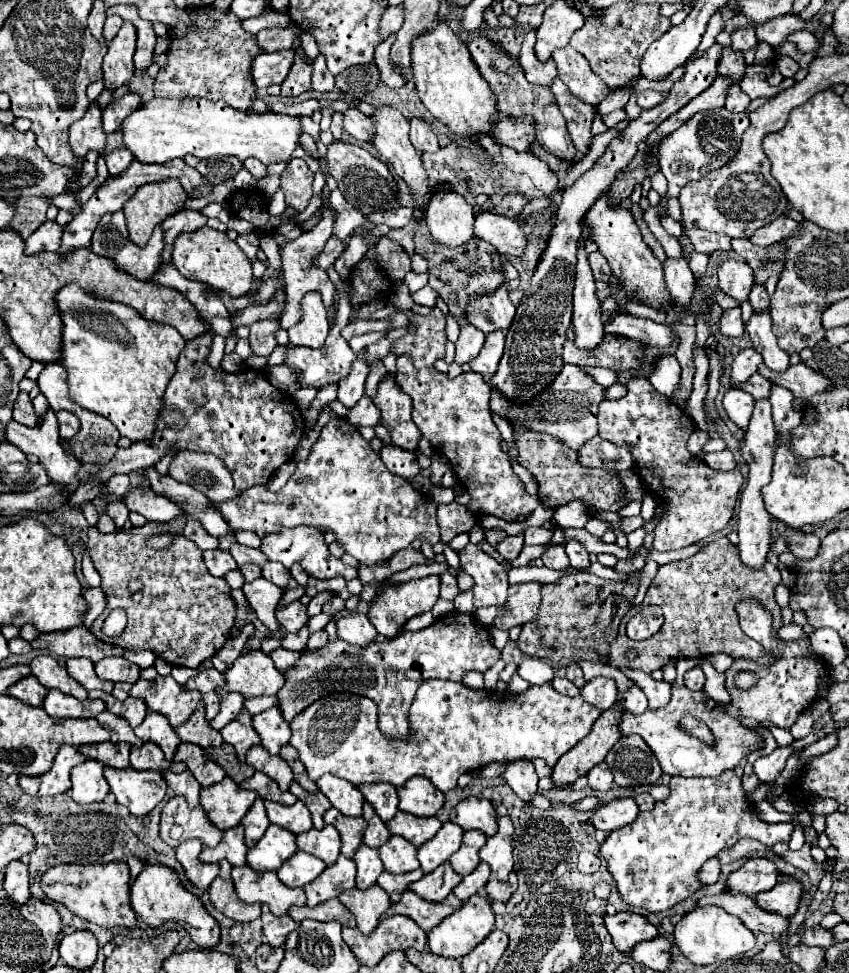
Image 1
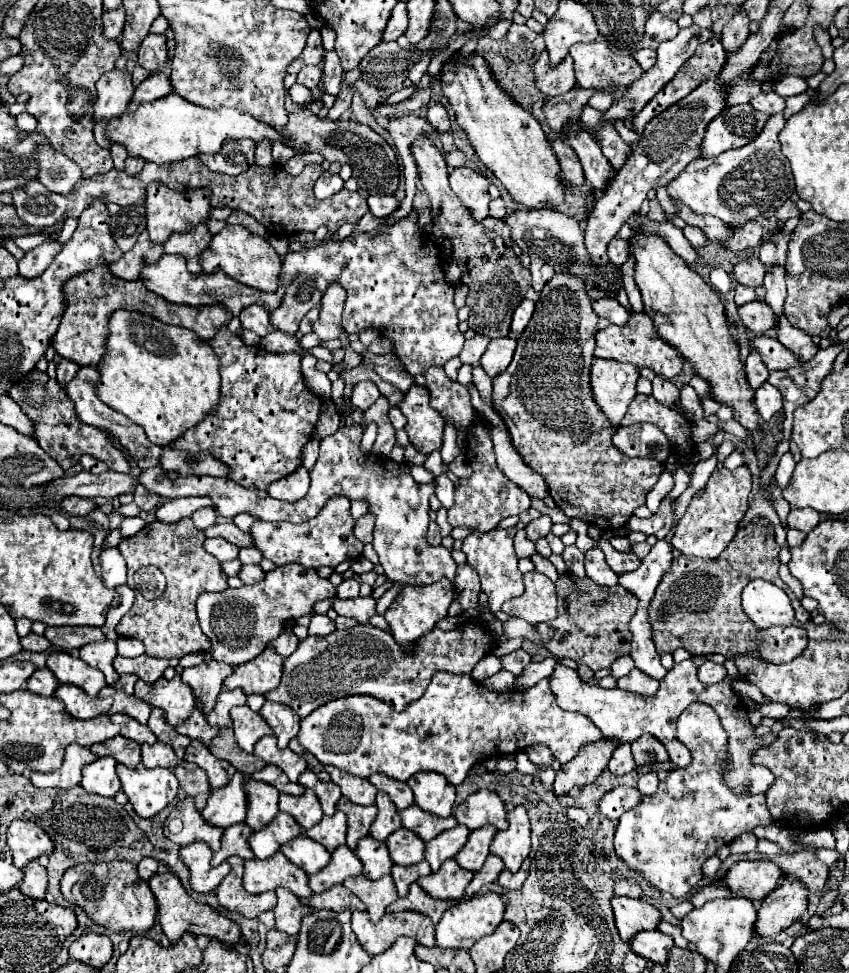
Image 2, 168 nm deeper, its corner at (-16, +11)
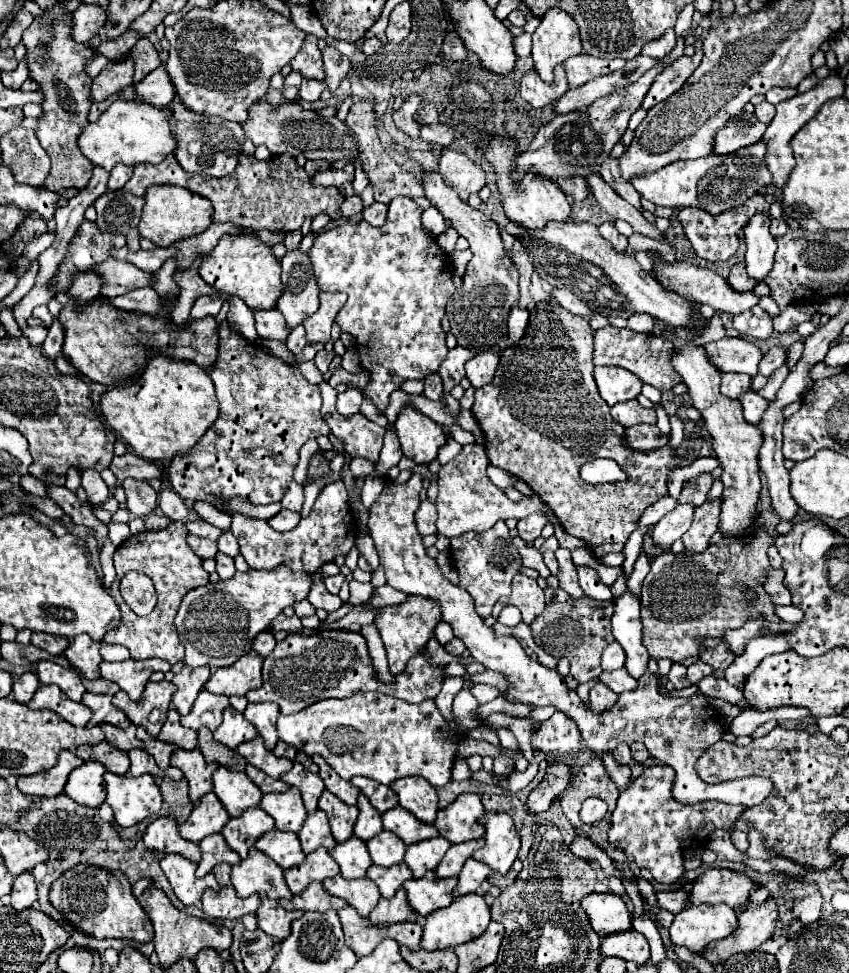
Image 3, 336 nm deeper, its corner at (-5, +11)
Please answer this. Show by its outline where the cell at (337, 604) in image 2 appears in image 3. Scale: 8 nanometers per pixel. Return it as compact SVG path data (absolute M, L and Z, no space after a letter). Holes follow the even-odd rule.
M315 572L313 574L313 588L309 592L309 598L307 598L315 608L323 608L327 612L333 612L337 608L341 608L343 600L339 596L333 596L329 592L325 592L325 586L323 586L323 580L321 580L321 574Z

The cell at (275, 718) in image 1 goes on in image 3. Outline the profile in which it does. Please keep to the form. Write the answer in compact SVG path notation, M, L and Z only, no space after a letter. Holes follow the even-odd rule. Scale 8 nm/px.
M271 702L247 704L243 714L251 724L255 724L255 728L259 730L259 736L265 740L265 746L271 750L279 740L277 736L277 718L281 714L279 706Z

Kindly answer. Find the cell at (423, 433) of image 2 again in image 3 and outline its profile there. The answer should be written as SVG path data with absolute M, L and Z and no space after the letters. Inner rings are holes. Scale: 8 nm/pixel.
M403 406L395 422L395 430L401 442L401 450L415 464L429 464L437 458L439 446L445 444L441 426L415 406Z

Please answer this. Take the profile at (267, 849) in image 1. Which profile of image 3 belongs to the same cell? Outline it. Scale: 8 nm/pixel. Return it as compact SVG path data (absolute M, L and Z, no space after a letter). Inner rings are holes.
M249 808L243 812L243 816L231 818L221 834L225 836L229 848L245 860L255 842L271 830L275 830L275 820L261 808Z

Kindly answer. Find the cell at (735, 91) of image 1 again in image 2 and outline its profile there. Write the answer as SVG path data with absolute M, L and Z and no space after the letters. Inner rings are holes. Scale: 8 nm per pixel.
M768 92L768 94L758 94L754 100L752 100L752 106L768 116L772 114L778 114L784 110L784 98L780 98L776 92Z

